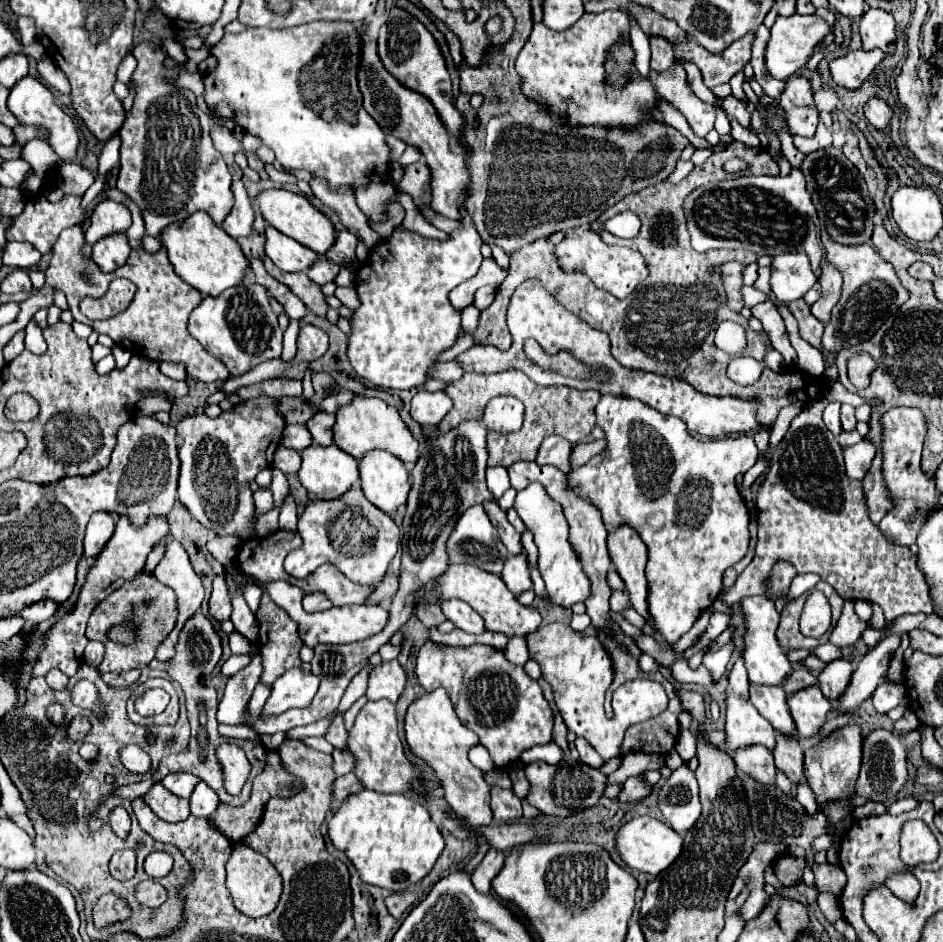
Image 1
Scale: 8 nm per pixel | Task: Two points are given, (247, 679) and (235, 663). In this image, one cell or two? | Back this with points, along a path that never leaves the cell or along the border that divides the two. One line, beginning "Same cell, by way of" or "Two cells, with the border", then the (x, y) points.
Two cells, with the border (226, 680), (245, 669), (245, 667), (248, 667), (257, 651)

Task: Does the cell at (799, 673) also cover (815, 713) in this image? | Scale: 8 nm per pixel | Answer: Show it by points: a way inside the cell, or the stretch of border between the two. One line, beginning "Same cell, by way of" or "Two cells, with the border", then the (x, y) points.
Two cells, with the border (788, 696), (792, 695), (793, 693), (796, 693), (797, 691), (800, 691), (801, 689), (810, 687), (811, 685), (818, 684)

